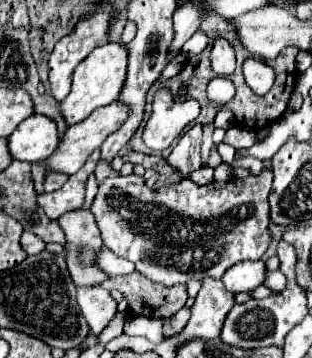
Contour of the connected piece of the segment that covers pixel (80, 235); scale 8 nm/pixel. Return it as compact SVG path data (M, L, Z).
M88 210L68 212L58 220L58 224L66 236L66 264L74 284L100 286L108 280L108 274L94 264L96 254L104 248L94 216L90 216Z

